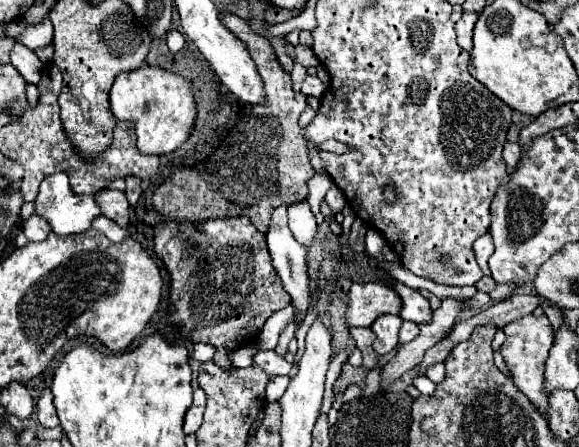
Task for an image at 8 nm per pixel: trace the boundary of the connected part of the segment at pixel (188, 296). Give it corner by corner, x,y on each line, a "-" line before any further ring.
235,216
223,220
207,220
199,226
193,224
177,224
177,222
161,222
155,228
155,252
163,258
169,274
171,274
171,322
181,328
181,332
193,342
205,342
217,346
215,364
221,368
233,368
227,360
225,348
235,350
237,338
245,332
255,336
265,320
275,312
291,304
289,294
285,292
281,278
273,266
271,254
267,250
265,234
259,232
249,218

